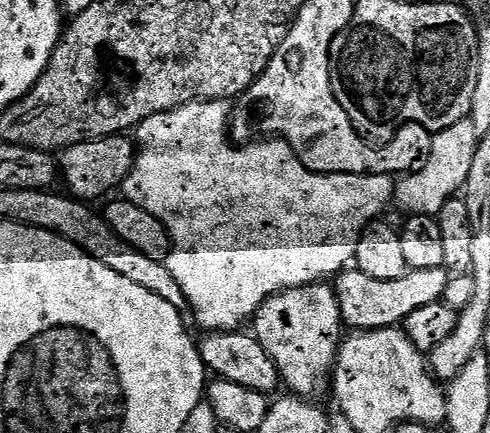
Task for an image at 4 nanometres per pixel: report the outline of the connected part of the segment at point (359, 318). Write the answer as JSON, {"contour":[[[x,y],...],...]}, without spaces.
{"contour":[[[352,266],[335,277],[334,287],[340,319],[349,329],[357,332],[369,332],[379,328],[395,328],[403,325],[404,319],[421,306],[439,304],[444,299],[450,273],[442,268],[434,270],[409,270],[402,278],[382,282],[382,278],[370,278],[362,274],[359,268]]]}

